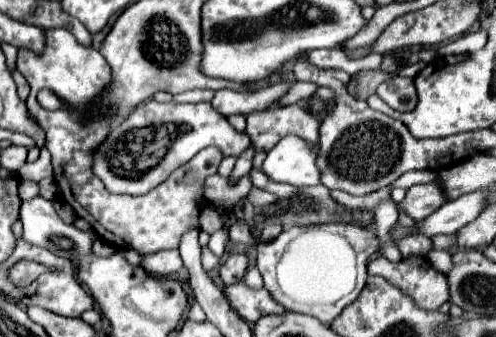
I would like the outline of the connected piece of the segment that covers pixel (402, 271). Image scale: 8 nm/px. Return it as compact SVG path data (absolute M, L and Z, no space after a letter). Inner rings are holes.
M377 256L369 262L369 274L383 276L389 284L401 288L401 292L423 310L439 310L439 306L449 300L447 278L437 272L425 256L409 256L399 262Z

